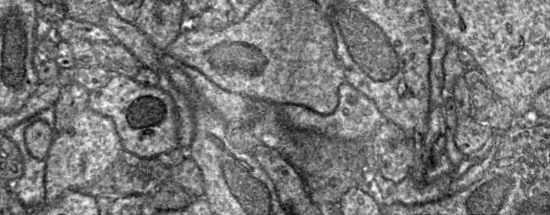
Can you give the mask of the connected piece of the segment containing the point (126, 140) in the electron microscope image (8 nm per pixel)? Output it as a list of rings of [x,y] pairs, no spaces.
[[[114,74],[105,86],[90,92],[87,107],[112,119],[123,149],[136,156],[155,158],[179,147],[174,101],[158,87],[146,87],[134,78]]]

